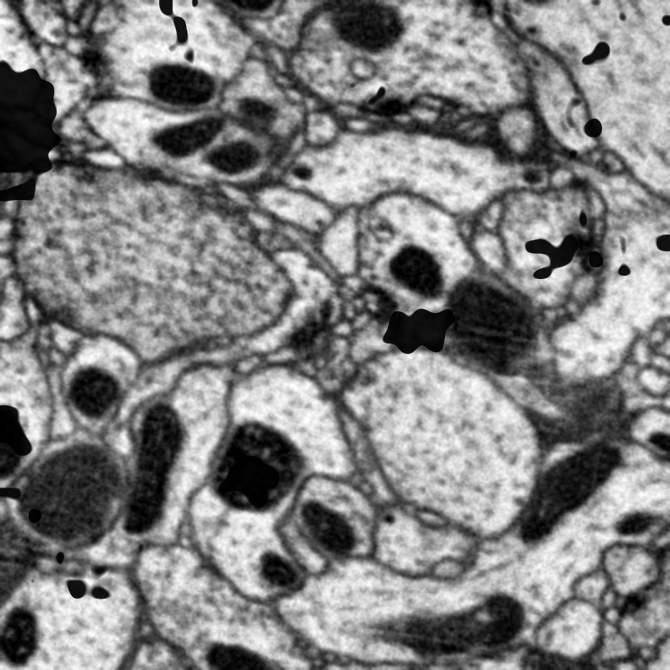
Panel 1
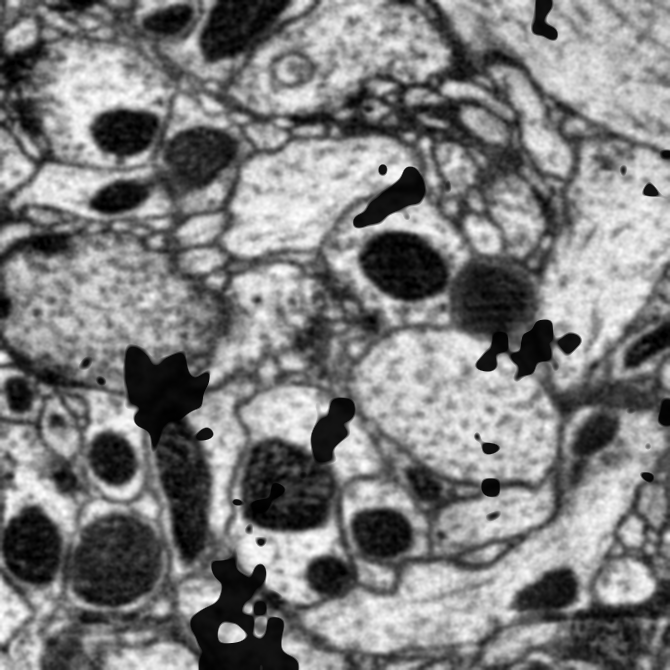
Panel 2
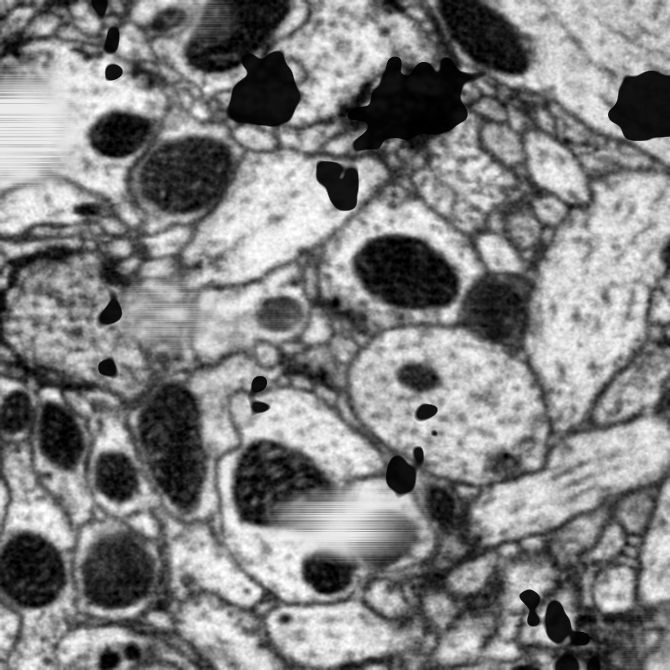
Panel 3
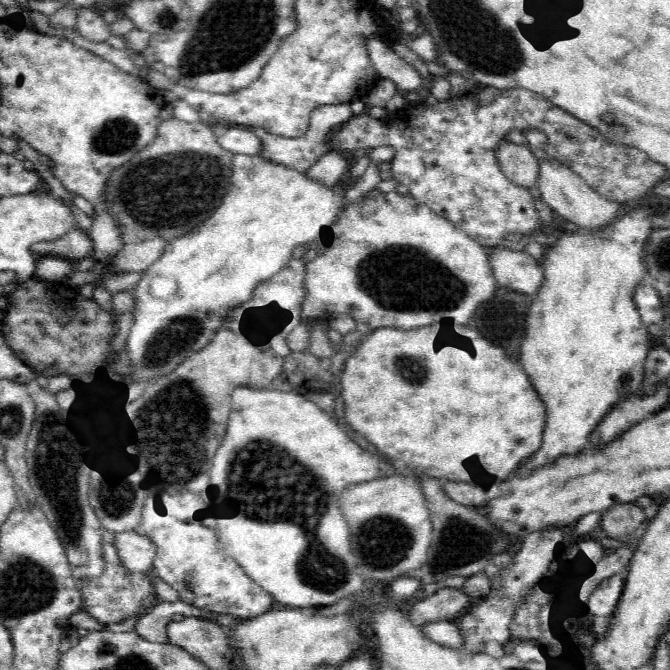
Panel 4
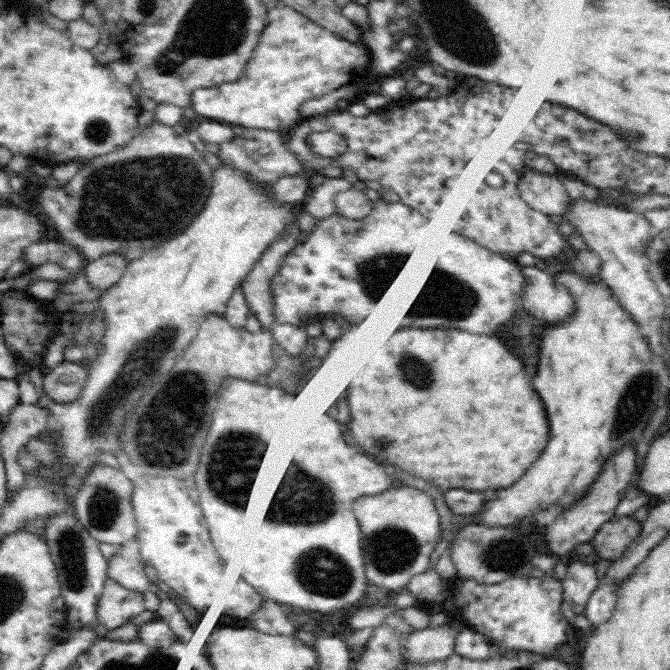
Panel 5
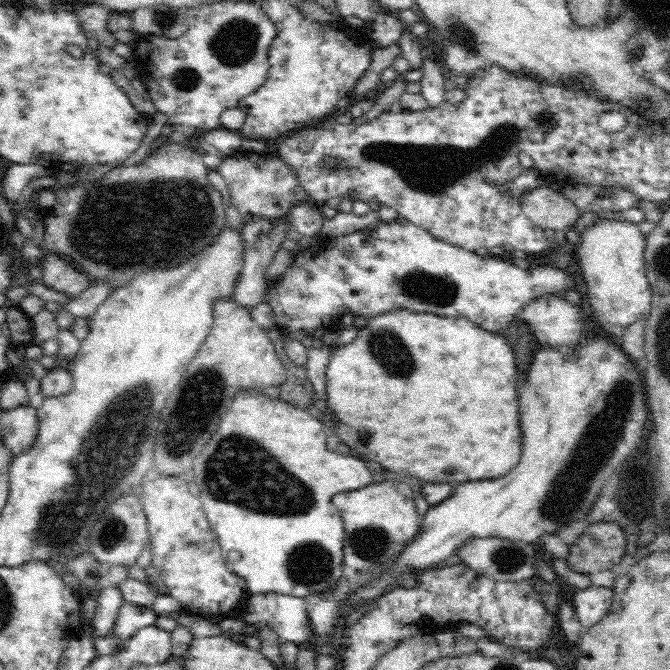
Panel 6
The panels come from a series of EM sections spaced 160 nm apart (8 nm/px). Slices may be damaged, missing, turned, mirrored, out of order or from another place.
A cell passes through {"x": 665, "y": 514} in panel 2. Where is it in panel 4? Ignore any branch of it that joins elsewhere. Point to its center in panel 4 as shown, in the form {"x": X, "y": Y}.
{"x": 619, "y": 523}

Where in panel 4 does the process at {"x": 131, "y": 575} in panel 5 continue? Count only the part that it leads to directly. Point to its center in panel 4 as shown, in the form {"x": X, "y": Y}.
{"x": 137, "y": 552}

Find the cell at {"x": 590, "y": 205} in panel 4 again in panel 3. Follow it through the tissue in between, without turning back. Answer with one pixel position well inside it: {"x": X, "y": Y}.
{"x": 553, "y": 168}

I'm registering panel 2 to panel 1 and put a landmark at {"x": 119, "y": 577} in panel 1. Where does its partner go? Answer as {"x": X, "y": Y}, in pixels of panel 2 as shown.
{"x": 180, "y": 620}

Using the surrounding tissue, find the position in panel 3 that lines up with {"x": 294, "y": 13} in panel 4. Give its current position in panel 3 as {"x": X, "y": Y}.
{"x": 294, "y": 13}

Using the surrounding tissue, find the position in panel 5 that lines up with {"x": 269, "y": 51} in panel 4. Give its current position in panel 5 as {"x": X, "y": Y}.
{"x": 251, "y": 41}

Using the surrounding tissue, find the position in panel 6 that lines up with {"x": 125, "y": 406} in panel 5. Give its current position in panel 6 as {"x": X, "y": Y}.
{"x": 134, "y": 411}

